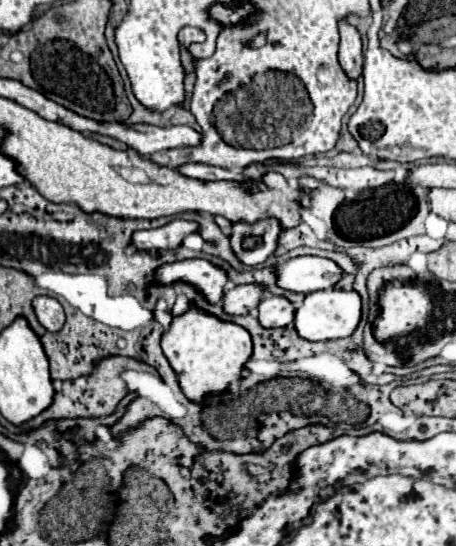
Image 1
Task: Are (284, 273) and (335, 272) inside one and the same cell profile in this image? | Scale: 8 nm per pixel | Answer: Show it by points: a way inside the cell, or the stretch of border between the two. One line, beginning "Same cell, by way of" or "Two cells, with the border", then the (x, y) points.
Same cell, by way of (310, 266)

